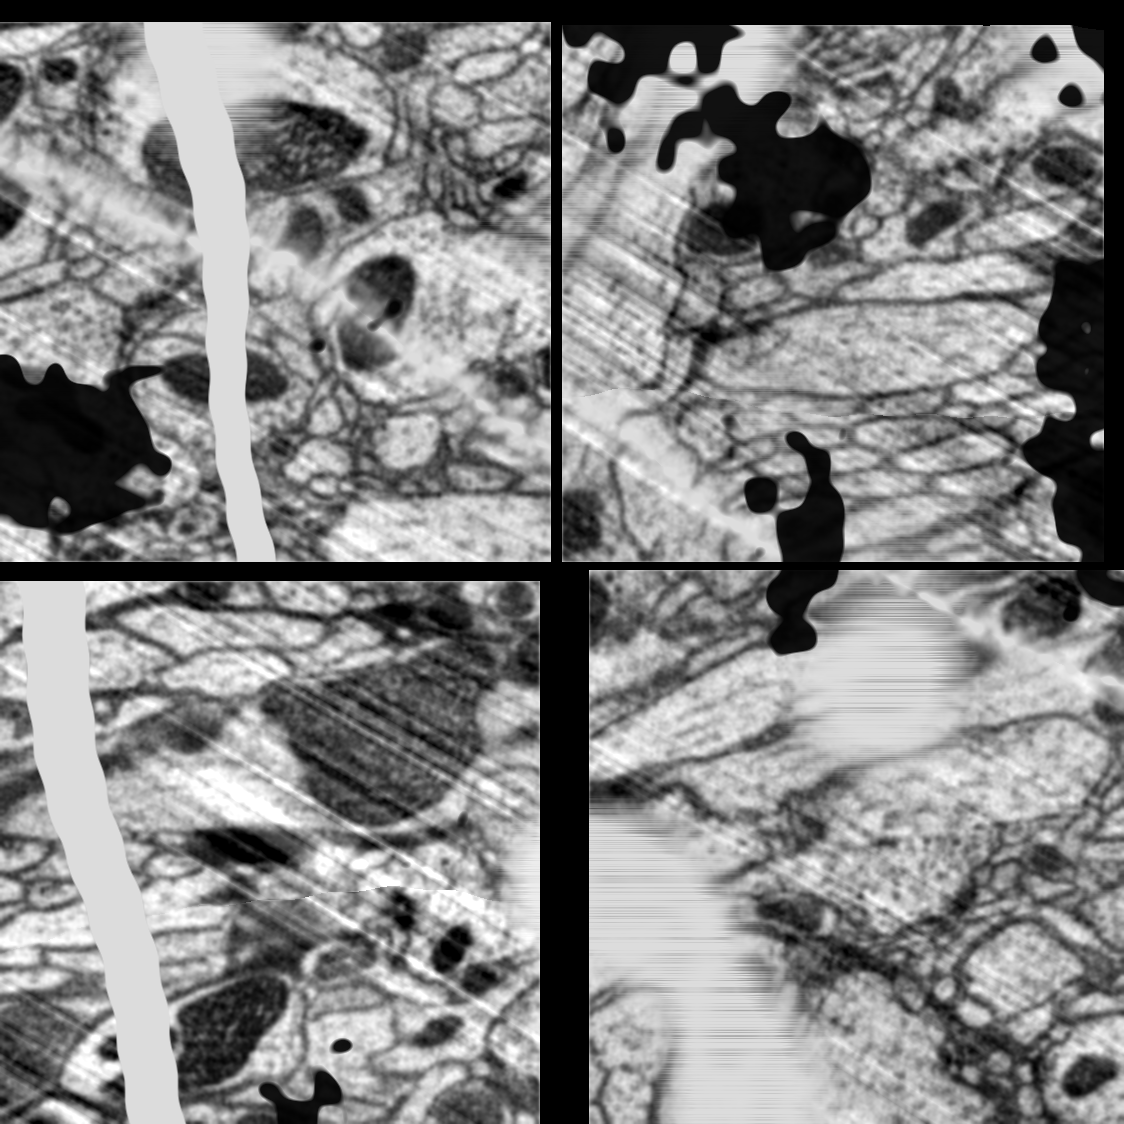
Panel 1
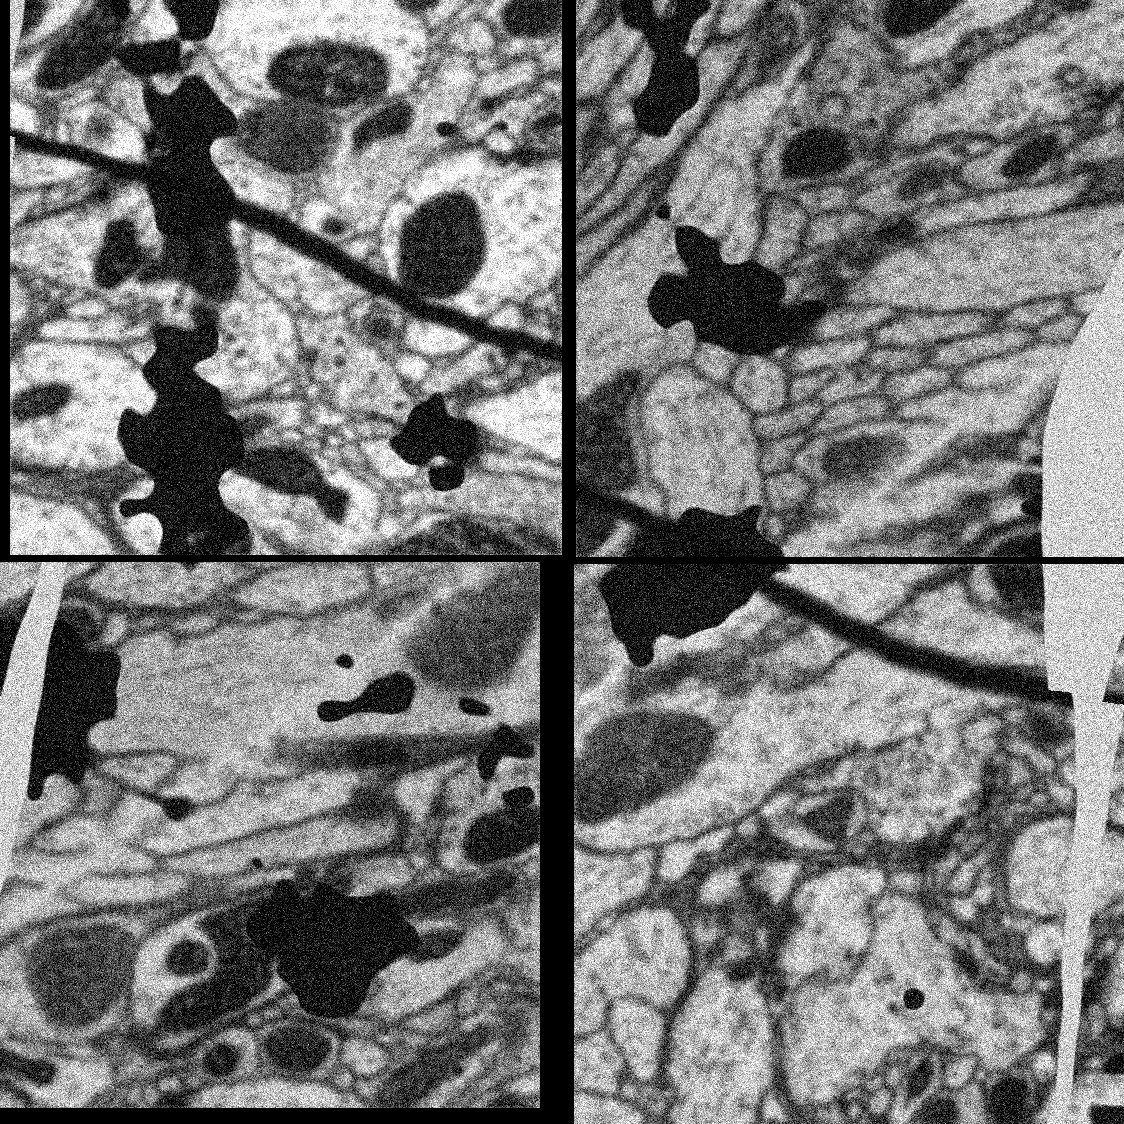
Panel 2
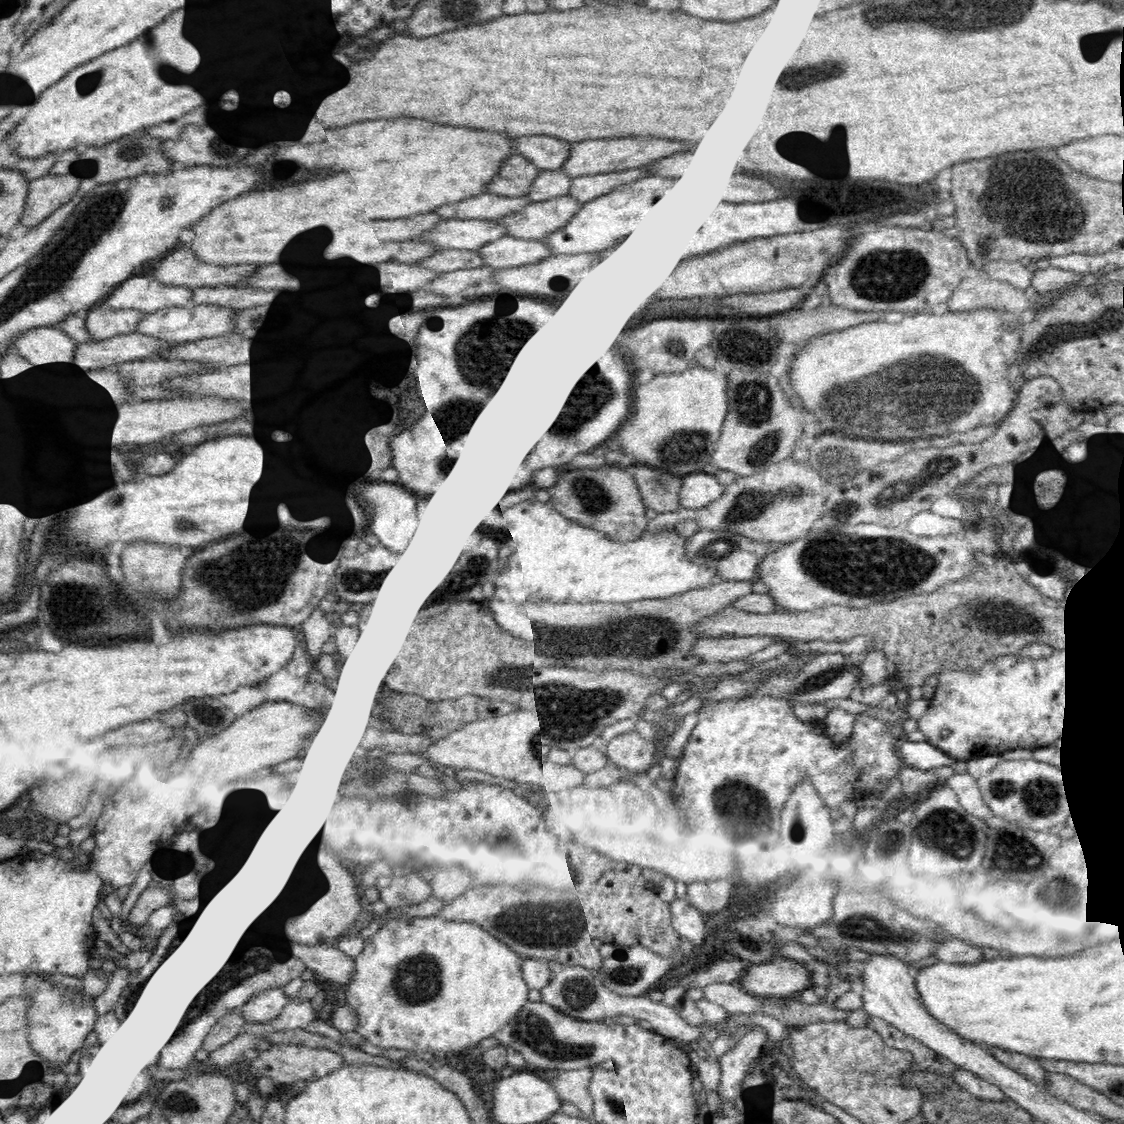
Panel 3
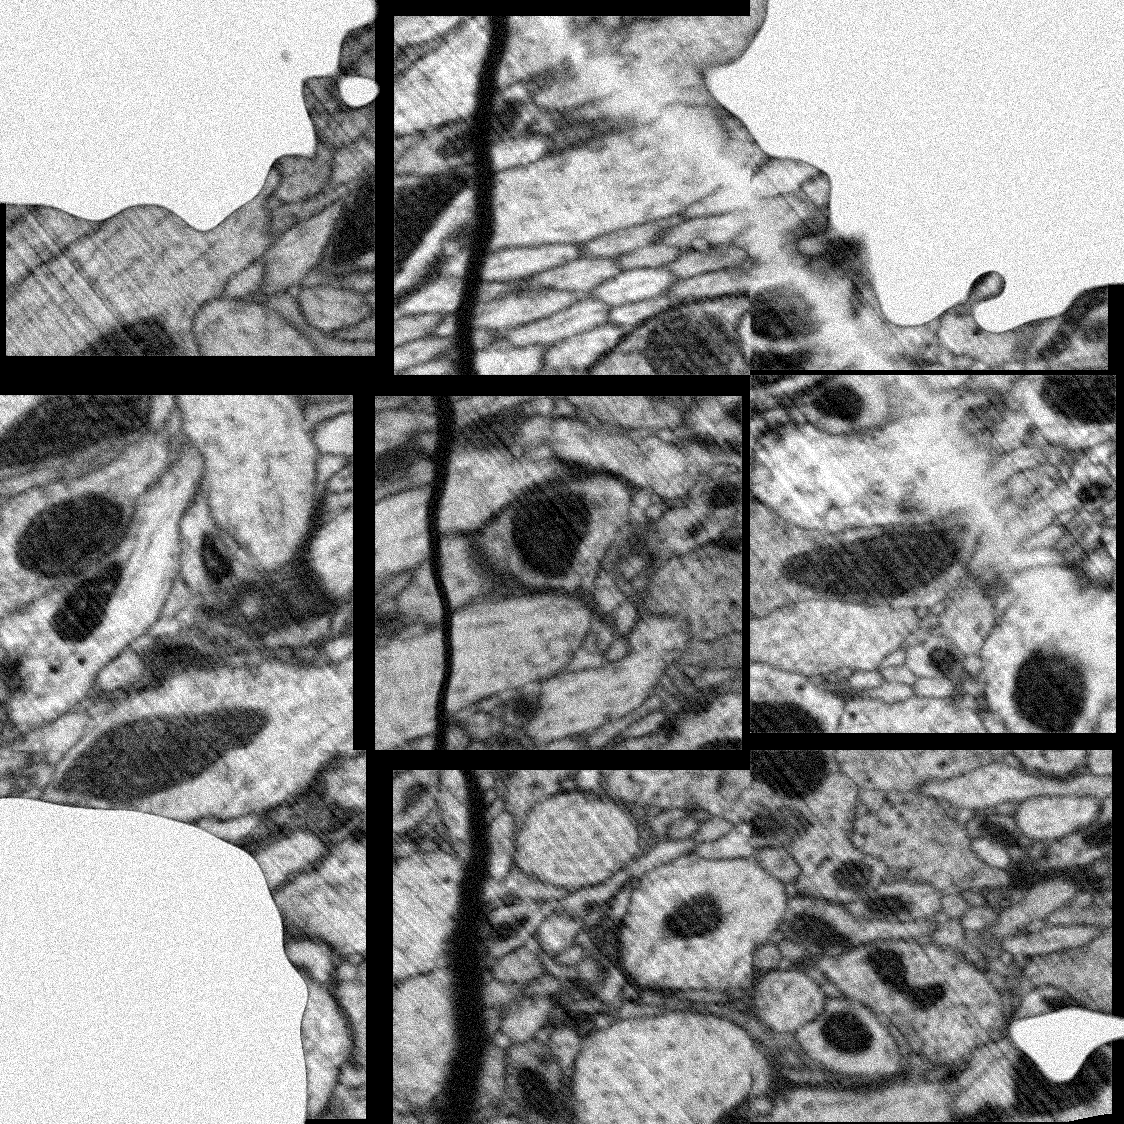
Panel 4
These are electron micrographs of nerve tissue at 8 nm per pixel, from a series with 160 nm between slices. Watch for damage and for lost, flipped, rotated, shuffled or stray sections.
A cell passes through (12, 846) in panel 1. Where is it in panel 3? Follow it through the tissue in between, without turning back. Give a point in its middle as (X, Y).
(549, 153)

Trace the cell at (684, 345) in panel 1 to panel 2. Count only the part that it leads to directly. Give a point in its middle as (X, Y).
(716, 358)

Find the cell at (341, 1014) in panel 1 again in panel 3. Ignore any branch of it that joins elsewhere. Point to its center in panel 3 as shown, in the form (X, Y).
(676, 422)

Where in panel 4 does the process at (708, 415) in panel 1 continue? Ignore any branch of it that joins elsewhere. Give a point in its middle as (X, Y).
(329, 308)

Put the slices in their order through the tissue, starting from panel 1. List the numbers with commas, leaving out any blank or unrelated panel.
1, 2, 4, 3

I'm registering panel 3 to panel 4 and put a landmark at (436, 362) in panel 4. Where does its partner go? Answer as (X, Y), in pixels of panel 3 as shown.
(107, 361)

